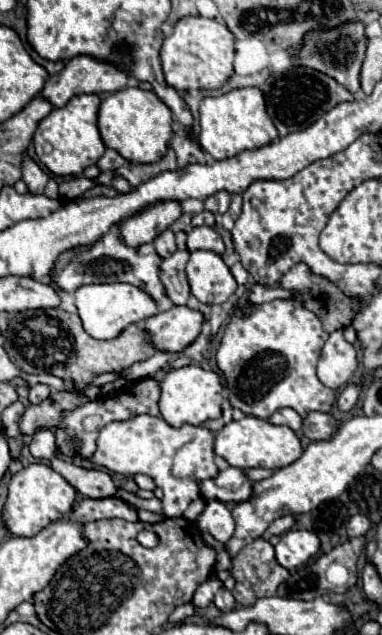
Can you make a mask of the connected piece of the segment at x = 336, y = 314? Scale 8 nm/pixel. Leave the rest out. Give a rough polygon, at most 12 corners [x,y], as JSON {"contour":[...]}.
{"contour":[[295,264],[279,286],[329,334],[351,326],[361,296]]}

